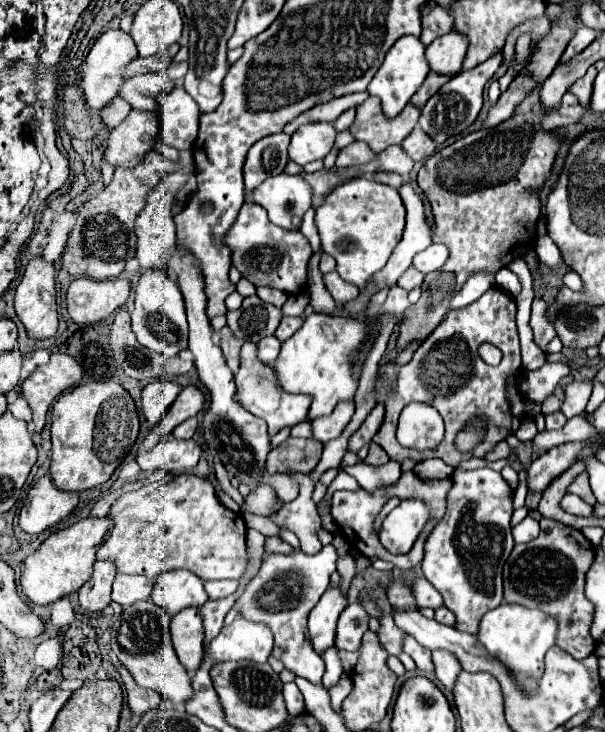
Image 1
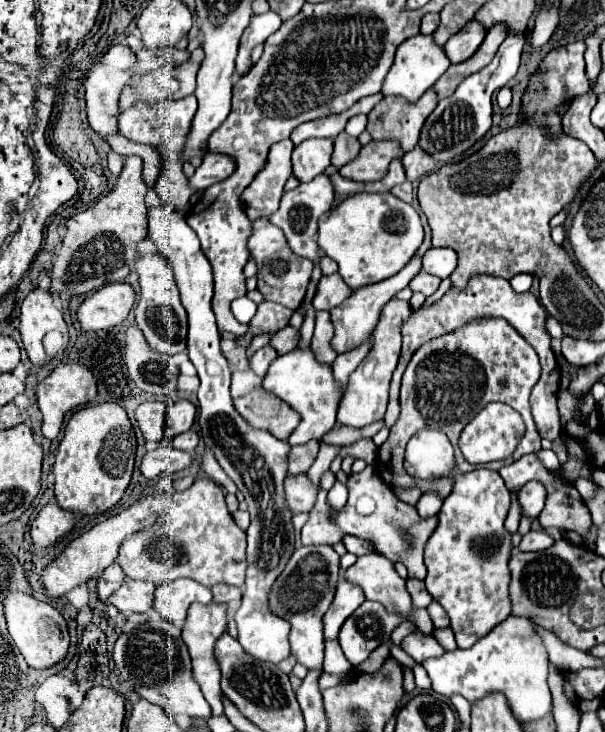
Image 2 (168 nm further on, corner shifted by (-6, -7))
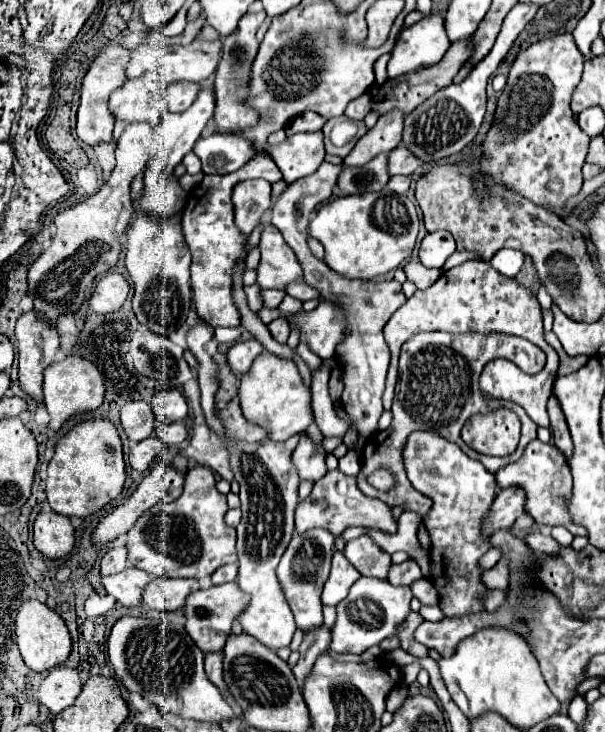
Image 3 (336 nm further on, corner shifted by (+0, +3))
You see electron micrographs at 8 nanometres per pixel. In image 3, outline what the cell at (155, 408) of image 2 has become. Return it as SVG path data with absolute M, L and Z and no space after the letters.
M132 401L120 409L120 425L130 441L142 441L150 437L156 429L152 421L152 409L148 409L146 401Z

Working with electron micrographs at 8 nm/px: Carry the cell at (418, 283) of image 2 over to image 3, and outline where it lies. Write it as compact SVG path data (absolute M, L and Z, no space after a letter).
M408 261L404 265L404 273L406 273L408 281L412 281L416 285L416 289L428 289L442 275L440 269L428 269L420 261Z

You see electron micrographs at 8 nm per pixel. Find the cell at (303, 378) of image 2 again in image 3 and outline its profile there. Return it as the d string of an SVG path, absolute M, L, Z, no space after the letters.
M266 351L258 355L250 371L240 377L238 397L244 417L254 425L264 427L272 441L286 441L292 435L306 431L314 417L310 405L310 389L304 387L296 365L292 361L280 361L280 357Z

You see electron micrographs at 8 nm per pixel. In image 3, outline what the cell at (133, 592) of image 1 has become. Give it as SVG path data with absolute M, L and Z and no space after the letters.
M128 567L116 575L102 577L108 595L116 597L116 601L126 607L134 607L142 603L142 591L150 581L152 577L136 567Z

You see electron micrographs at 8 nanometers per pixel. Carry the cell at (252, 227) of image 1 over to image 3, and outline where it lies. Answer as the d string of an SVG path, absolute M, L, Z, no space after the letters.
M266 225L260 237L262 259L258 265L258 285L262 289L284 289L288 283L302 279L300 263L274 225Z

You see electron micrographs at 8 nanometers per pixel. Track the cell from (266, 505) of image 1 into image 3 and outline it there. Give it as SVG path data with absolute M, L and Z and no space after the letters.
M304 435L294 451L294 465L300 473L300 481L318 481L320 477L324 477L326 469L326 449L318 443L314 443L308 435Z

